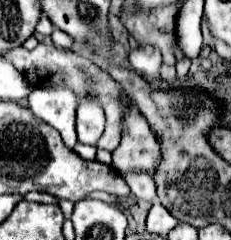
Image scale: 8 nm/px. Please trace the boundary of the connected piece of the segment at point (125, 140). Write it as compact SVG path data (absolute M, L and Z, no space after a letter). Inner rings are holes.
M124 93L122 99L126 99L126 119L122 121L122 141L112 153L112 167L120 175L126 171L152 173L160 161L156 137L150 131L148 121L132 105L132 99Z

